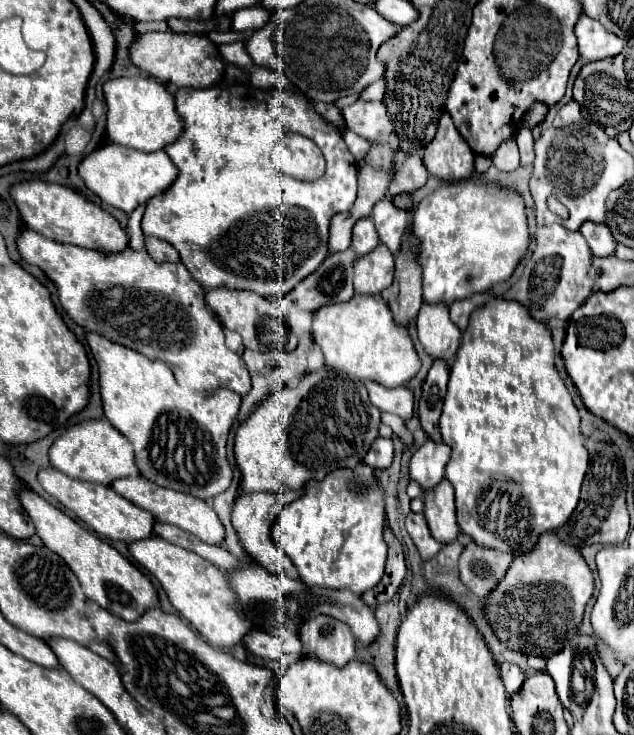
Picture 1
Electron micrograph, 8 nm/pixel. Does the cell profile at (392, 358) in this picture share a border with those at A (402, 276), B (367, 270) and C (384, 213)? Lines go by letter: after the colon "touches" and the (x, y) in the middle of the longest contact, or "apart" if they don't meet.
A: touches (391, 314)
B: touches (367, 295)
C: apart

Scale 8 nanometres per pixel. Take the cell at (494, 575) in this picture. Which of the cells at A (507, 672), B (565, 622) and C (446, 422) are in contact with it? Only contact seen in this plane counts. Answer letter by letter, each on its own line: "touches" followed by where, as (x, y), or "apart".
A: apart
B: touches (501, 578)
C: touches (490, 547)

